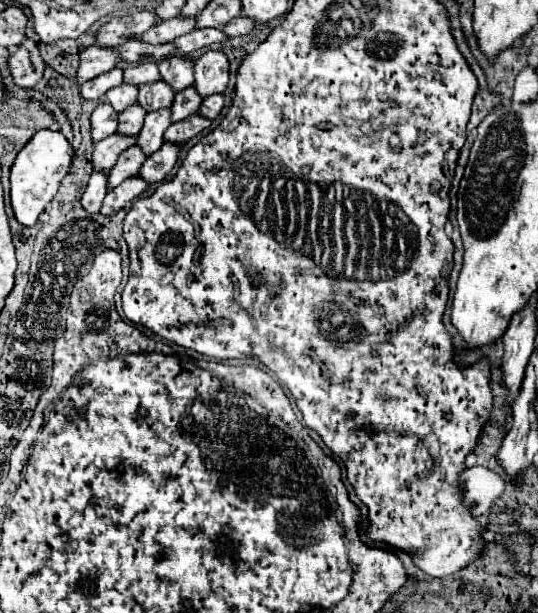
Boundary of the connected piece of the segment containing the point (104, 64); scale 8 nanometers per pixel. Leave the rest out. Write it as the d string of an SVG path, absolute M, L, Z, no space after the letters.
M90 45L80 55L80 67L76 75L76 83L82 85L84 81L94 79L96 75L102 75L110 69L114 69L120 63L120 55L116 47L102 47L102 45Z

